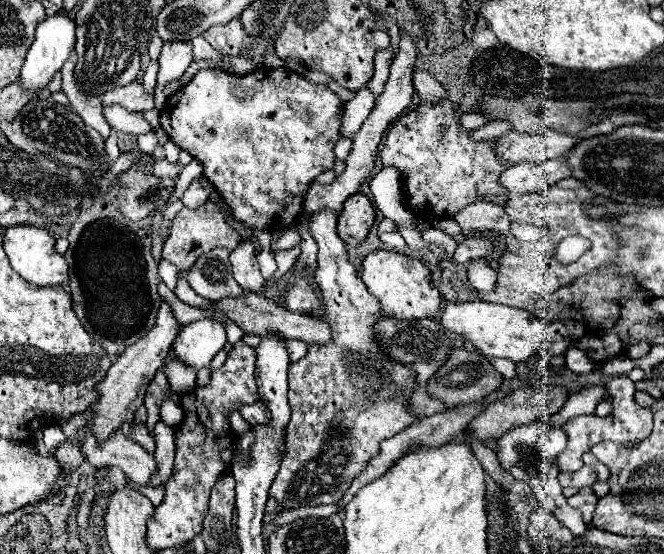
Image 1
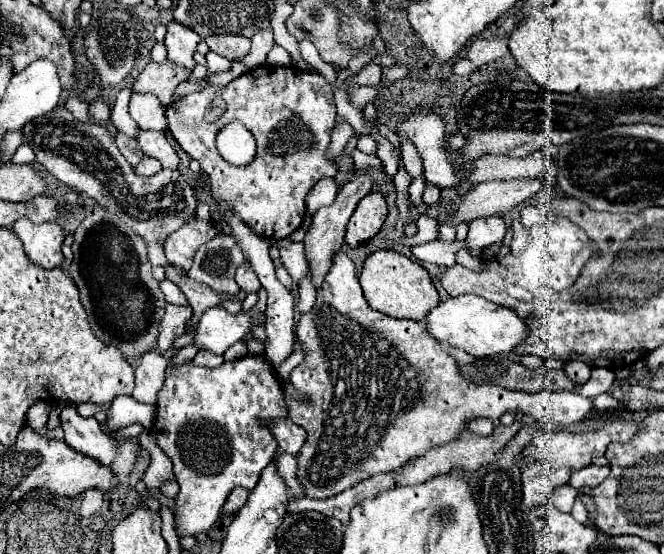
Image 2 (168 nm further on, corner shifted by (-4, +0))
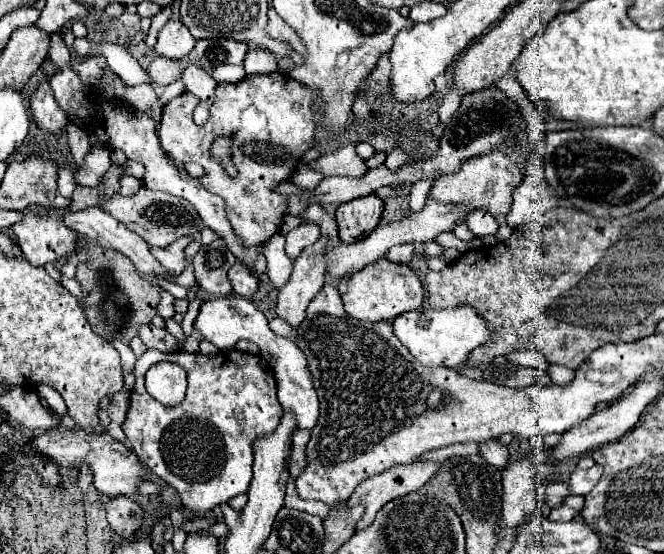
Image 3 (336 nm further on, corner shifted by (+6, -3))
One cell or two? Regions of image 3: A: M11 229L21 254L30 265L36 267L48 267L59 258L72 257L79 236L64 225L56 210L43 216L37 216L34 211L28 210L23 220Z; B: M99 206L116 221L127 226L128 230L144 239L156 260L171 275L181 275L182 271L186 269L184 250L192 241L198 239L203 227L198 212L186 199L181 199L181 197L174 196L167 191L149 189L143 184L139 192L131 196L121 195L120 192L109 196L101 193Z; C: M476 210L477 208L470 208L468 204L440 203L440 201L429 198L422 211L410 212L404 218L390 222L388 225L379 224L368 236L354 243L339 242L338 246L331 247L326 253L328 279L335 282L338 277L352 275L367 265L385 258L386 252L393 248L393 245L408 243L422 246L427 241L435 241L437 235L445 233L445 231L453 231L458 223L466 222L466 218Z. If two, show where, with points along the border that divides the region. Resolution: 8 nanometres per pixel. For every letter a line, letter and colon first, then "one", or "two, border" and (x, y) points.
A: one
B: two, border (195, 239), (190, 235), (182, 235), (165, 247), (150, 248)
C: one

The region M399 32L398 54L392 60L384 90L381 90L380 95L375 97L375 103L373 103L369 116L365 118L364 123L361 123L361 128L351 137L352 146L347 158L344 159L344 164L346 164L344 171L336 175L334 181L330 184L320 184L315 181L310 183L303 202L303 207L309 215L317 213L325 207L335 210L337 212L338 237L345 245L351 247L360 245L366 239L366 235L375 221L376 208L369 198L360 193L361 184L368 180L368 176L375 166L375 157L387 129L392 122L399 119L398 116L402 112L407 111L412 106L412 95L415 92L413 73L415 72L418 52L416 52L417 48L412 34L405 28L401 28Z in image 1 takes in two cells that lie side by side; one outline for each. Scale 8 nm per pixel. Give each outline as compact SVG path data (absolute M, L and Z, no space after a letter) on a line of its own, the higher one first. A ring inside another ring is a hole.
M405 28L399 30L400 41L398 46L398 54L392 60L389 68L388 79L386 79L384 90L378 97L375 97L375 103L370 114L365 118L364 123L361 123L361 128L351 137L351 150L349 150L347 158L344 159L346 164L344 171L336 175L334 181L330 184L320 184L313 181L305 195L303 207L308 211L308 214L317 213L325 207L335 210L337 215L342 211L344 201L348 199L351 194L356 194L361 188L361 184L368 180L369 174L373 166L375 166L375 157L377 151L387 129L391 126L392 122L399 119L398 116L402 112L407 111L412 105L412 95L415 89L413 87L413 73L415 72L416 60L418 59L418 52L416 52L416 44L412 38L412 34Z
M358 191L344 201L342 211L337 215L337 234L345 245L356 247L366 239L375 221L373 203Z

